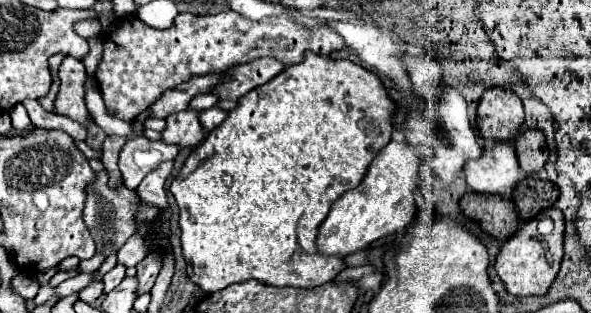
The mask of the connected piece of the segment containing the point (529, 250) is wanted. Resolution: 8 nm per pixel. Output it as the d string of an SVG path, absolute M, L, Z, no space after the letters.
M549 207L535 219L521 221L515 235L503 241L495 269L511 295L543 295L551 287L563 257L563 231L563 213L557 207Z

